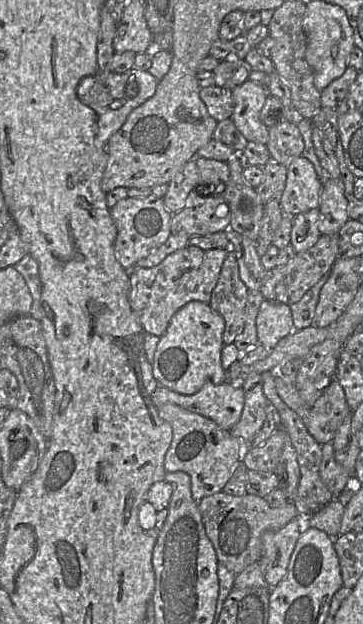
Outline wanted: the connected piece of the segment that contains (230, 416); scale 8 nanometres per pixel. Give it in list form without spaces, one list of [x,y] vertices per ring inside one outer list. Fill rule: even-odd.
[[[207,381],[195,394],[185,395],[165,386],[158,386],[150,395],[157,407],[173,403],[205,416],[220,428],[229,430],[240,419],[244,407],[244,391],[236,382],[215,385]]]

